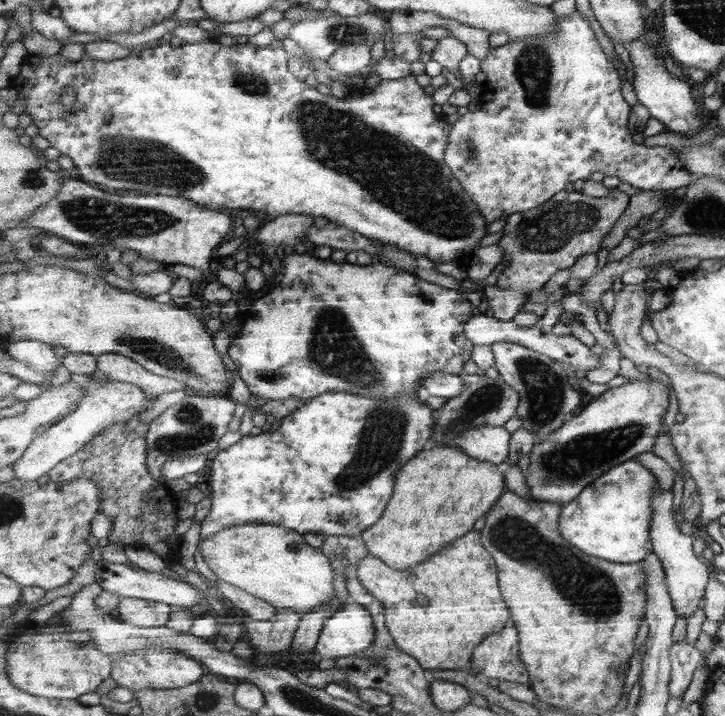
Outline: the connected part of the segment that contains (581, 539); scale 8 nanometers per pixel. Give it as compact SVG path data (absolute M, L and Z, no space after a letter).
M629 460L587 486L577 500L562 506L559 530L579 550L617 564L637 564L654 551L651 527L655 516L657 478L641 462Z

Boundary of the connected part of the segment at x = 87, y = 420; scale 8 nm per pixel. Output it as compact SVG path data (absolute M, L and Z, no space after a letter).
M88 381L87 391L82 402L70 416L51 425L44 433L32 441L31 446L12 465L17 479L36 481L50 474L62 460L70 459L76 452L87 446L101 431L115 424L127 422L131 416L145 412L152 401L147 402L146 393L137 384L121 381Z

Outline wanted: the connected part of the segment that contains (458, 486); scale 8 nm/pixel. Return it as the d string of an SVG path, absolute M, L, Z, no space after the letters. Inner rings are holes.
M437 444L433 450L419 452L419 456L399 472L395 496L391 498L382 518L363 532L361 539L371 555L378 556L383 562L391 565L391 568L407 570L437 554L451 540L471 532L475 522L491 511L506 491L502 466L477 460L457 446Z

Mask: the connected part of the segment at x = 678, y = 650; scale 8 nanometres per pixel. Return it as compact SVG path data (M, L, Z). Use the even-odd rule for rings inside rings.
M681 641L671 646L670 657L673 668L669 683L670 693L671 696L682 698L683 694L687 692L691 680L693 680L695 668L706 656L695 647L688 646L687 642Z

